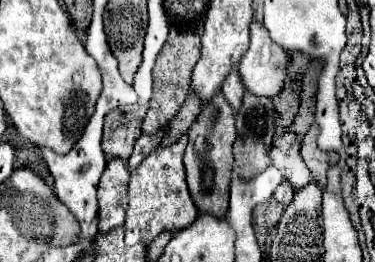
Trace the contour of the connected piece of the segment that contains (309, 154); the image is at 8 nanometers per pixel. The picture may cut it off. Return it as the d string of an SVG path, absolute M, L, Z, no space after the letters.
M316 123L306 131L306 135L302 139L302 159L304 159L306 167L310 169L312 177L318 181L318 185L324 187L326 185L326 171L330 165L328 165L328 153L318 149L318 145L316 145L318 131L320 129Z

